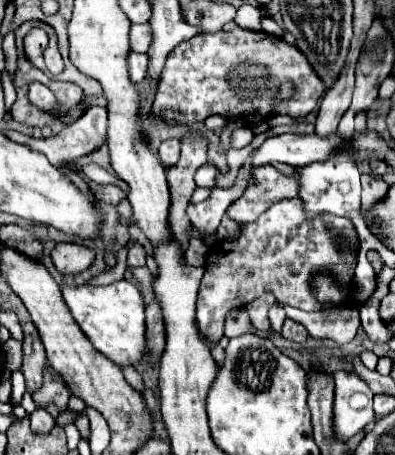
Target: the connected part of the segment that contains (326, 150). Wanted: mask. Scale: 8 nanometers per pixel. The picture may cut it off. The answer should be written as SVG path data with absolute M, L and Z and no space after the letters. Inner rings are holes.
M316 133L268 137L252 153L248 185L252 185L252 177L254 177L256 167L262 167L262 165L272 163L276 159L284 159L284 163L288 163L292 167L304 167L314 161L324 161L334 153L334 149L338 149L338 141L340 141L338 133L334 133L330 137L318 137Z

